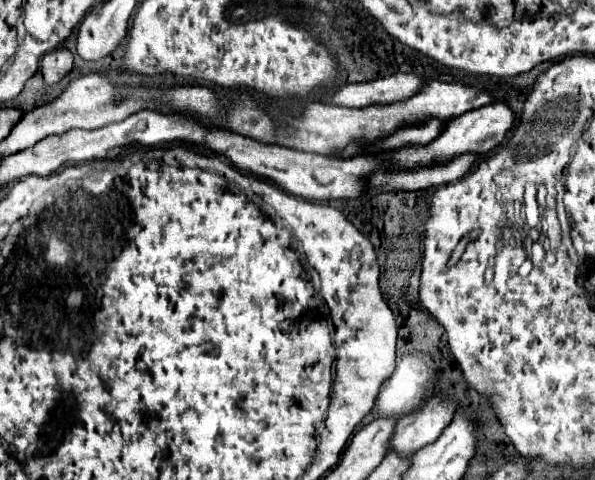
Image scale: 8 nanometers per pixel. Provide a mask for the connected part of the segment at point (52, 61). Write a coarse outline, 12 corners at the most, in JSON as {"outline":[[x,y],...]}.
{"outline":[[70,49],[44,55],[40,69],[48,85],[58,83],[74,63]]}

